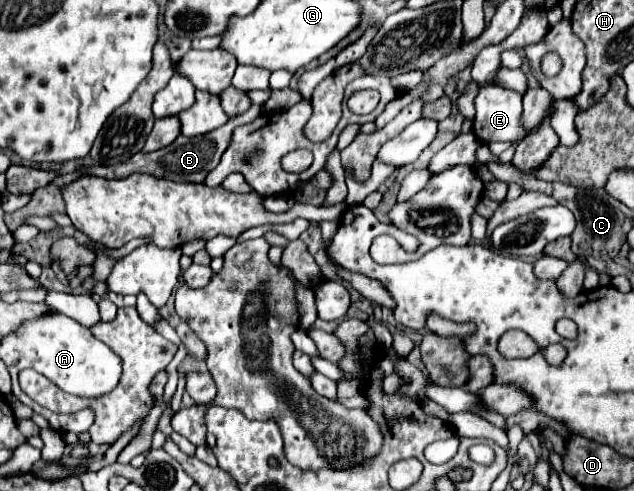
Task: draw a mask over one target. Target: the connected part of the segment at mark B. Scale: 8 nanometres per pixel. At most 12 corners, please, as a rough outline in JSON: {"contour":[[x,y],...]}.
{"contour":[[253,104],[205,136],[179,136],[125,164],[81,172],[125,178],[145,172],[179,182],[203,182],[219,164],[233,128],[263,112]]}

